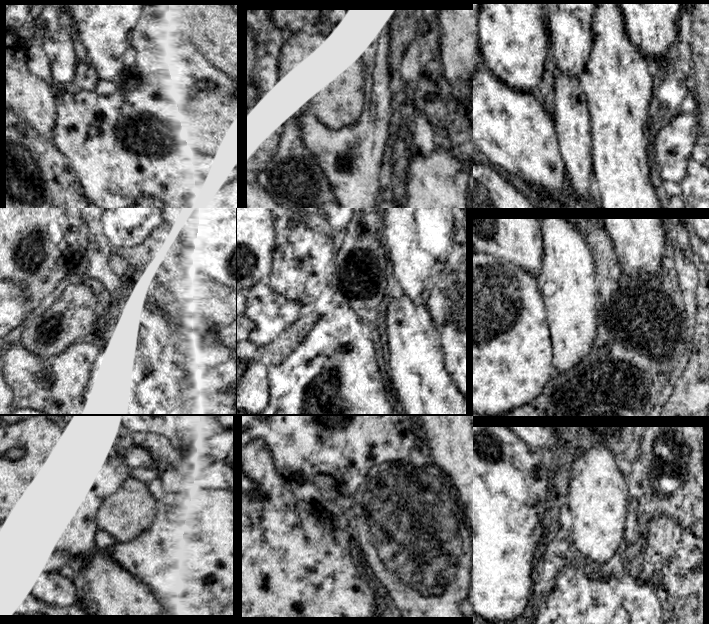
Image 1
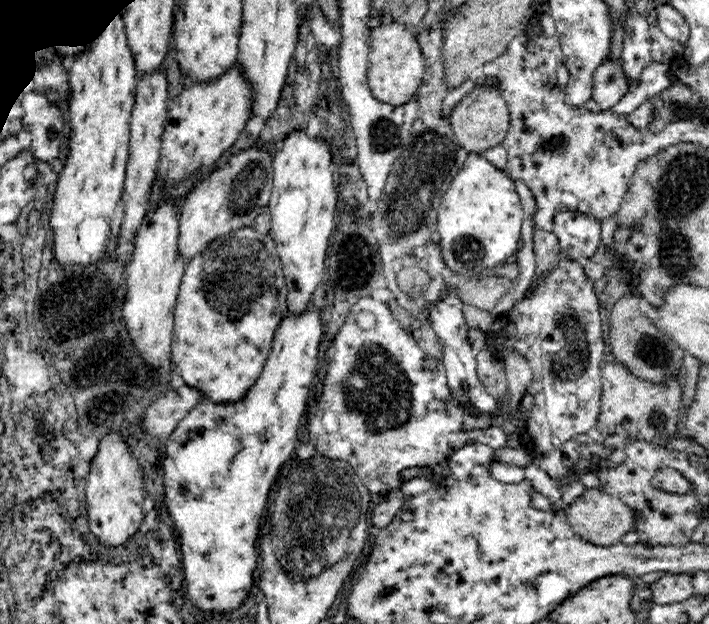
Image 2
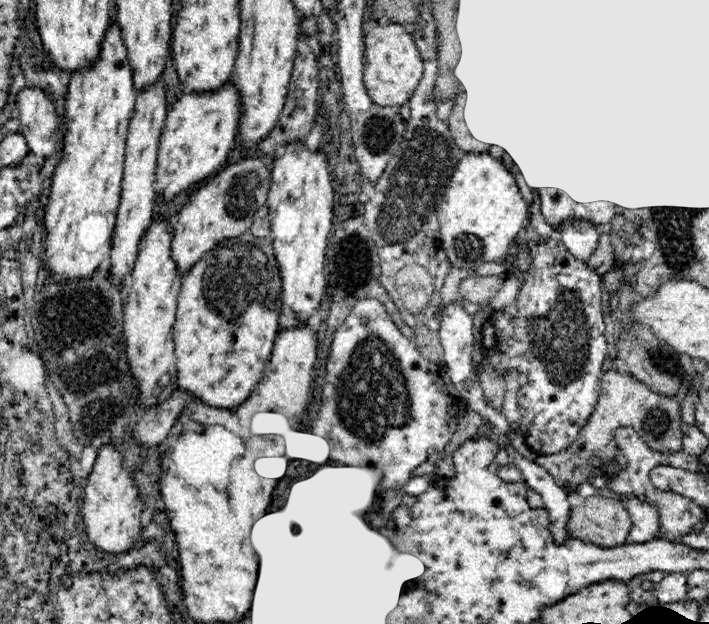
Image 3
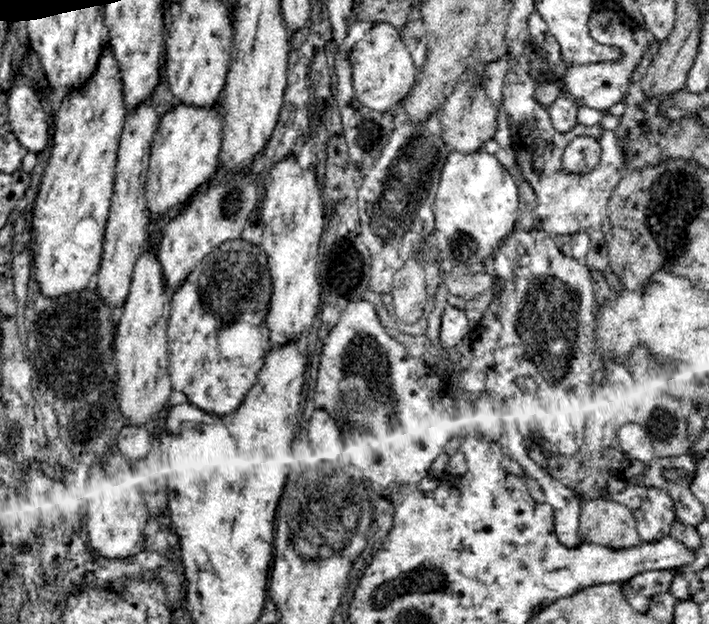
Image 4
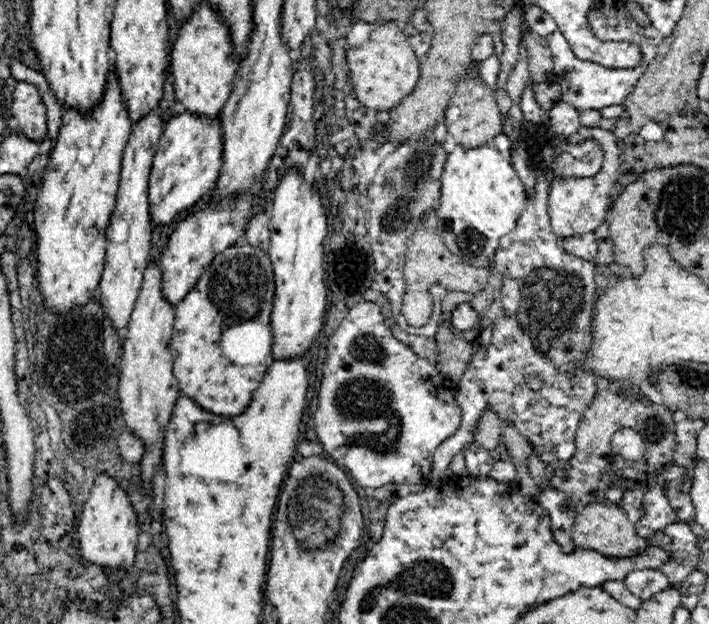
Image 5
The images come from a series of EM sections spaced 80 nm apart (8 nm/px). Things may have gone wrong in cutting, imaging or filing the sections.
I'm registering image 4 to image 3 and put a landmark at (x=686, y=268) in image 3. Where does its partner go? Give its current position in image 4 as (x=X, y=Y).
(x=679, y=269)

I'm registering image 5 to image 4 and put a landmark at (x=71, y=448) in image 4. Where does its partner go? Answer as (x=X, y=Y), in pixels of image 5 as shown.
(x=78, y=446)

